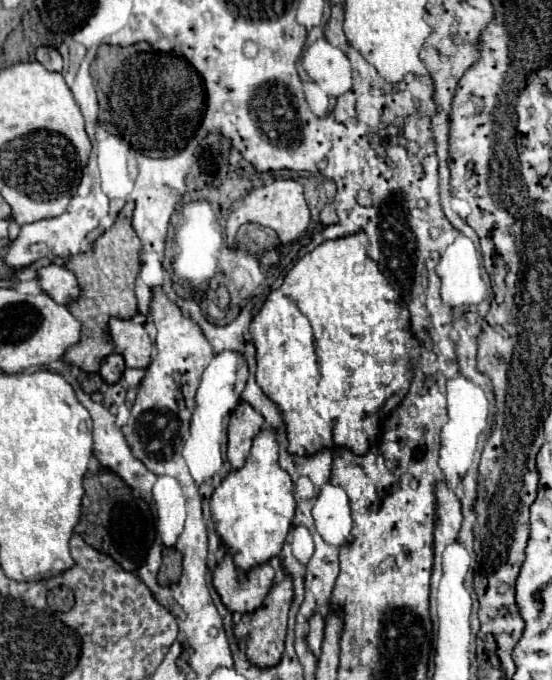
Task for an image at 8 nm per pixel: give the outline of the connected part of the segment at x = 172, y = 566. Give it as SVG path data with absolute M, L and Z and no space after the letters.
M164 548L164 572L170 582L178 582L180 572L182 572L182 554L176 548Z

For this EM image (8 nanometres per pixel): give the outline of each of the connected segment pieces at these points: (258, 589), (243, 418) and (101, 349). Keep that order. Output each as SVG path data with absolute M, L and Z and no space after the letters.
M226 552L222 562L216 566L212 580L224 606L232 612L254 612L260 608L272 582L274 570L270 564L258 564L250 570L240 570L230 552Z
M240 402L234 408L228 424L228 450L226 450L232 468L240 468L244 464L252 446L252 438L262 430L262 426L264 426L262 414L256 412L250 404Z
M126 202L118 214L114 226L106 230L98 240L94 252L84 252L68 260L68 270L76 274L80 284L80 300L72 302L70 312L78 322L82 322L82 340L78 346L64 354L64 362L76 364L86 372L98 372L100 362L114 352L114 342L108 332L108 318L132 318L138 314L138 300L134 296L134 280L140 272L142 242L132 228L134 202Z

